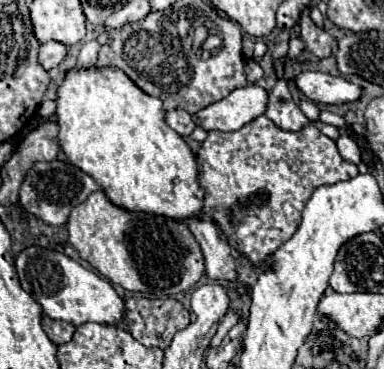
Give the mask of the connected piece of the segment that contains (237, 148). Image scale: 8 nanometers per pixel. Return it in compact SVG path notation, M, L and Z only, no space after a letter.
M265 115L233 133L209 131L197 153L197 169L199 183L205 191L203 213L217 223L227 243L255 265L267 263L273 251L291 239L301 223L301 211L317 187L347 181L359 173L353 163L339 155L335 141L323 135L315 125L305 125L301 131L283 131Z

